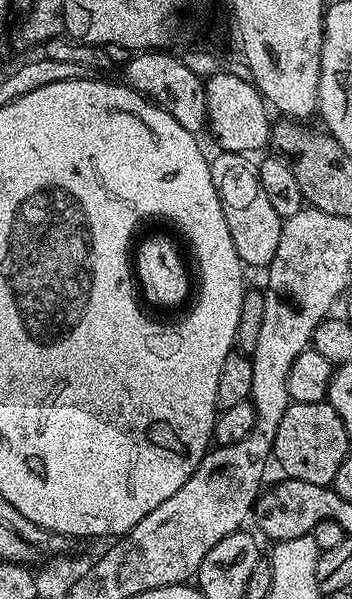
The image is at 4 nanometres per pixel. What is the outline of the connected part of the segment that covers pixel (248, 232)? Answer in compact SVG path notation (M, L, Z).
M220 151L216 155L210 161L212 178L222 203L222 215L226 215L226 227L230 227L230 239L234 239L234 251L238 251L245 266L263 270L274 259L274 251L278 251L282 219L266 200L257 166L251 165L245 154Z

